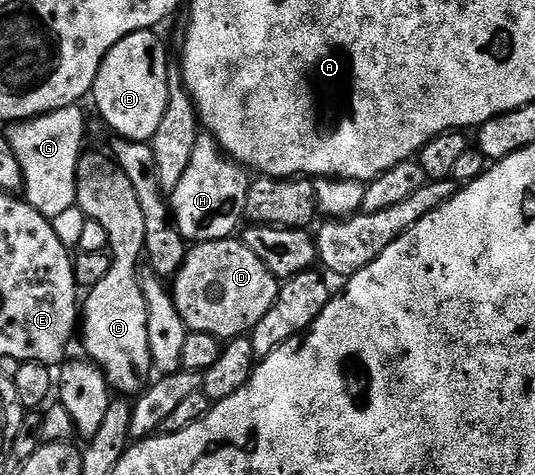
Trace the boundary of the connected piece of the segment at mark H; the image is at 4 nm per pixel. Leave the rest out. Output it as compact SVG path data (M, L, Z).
M207 132L198 133L195 140L195 152L191 152L191 161L187 164L187 172L183 172L183 180L179 180L177 187L171 191L173 223L177 225L179 232L185 237L186 243L218 242L224 238L234 237L245 218L250 181L251 174L246 167L230 158L222 150L221 145Z

